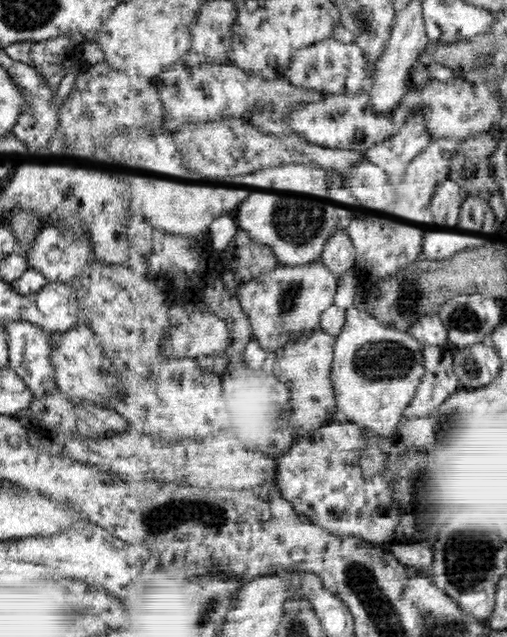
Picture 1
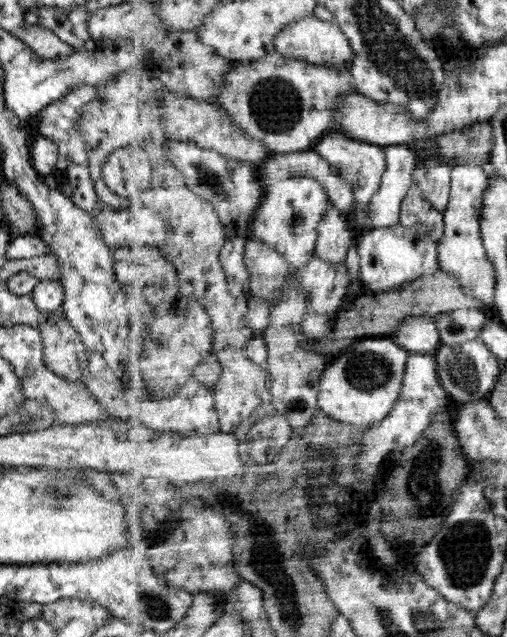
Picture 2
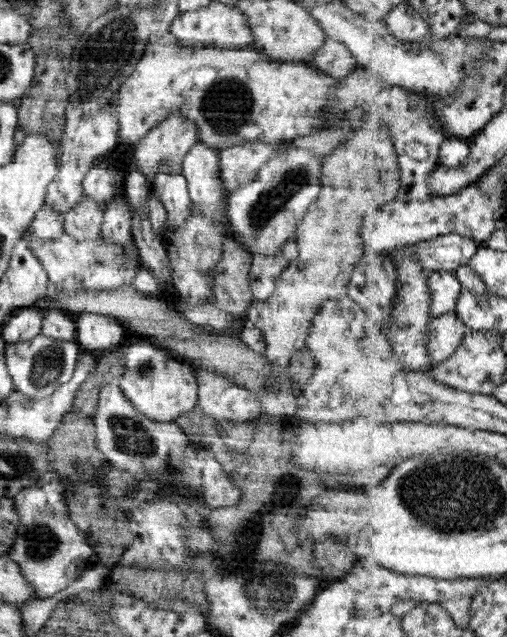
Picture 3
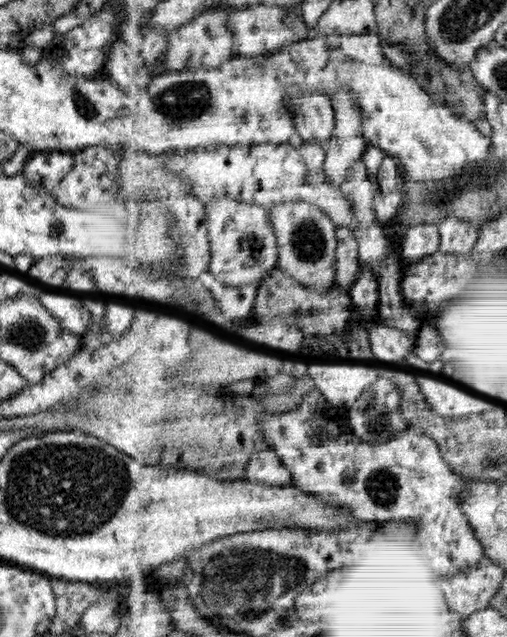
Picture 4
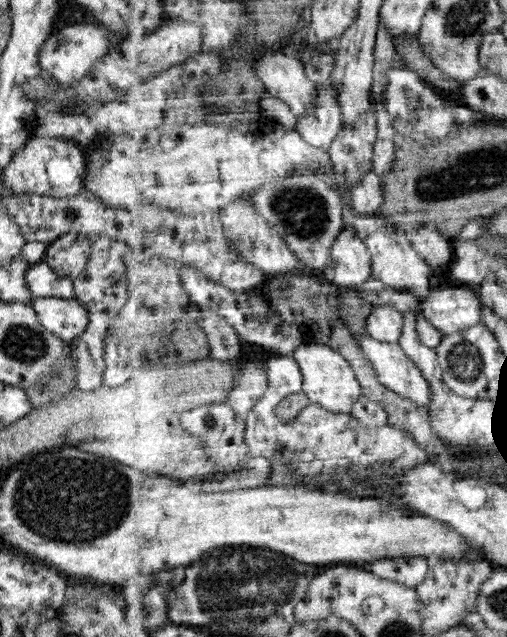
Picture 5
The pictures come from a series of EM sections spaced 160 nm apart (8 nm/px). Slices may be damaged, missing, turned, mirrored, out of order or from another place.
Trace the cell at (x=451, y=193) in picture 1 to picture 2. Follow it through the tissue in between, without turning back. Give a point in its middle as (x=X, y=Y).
(x=436, y=180)

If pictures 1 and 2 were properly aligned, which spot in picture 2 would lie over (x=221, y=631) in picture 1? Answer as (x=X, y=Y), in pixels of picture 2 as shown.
(x=221, y=634)

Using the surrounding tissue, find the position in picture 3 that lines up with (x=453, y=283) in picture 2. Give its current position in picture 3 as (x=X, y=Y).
(x=53, y=283)

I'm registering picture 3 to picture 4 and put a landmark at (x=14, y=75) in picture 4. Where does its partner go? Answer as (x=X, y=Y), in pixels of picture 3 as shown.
(x=489, y=66)

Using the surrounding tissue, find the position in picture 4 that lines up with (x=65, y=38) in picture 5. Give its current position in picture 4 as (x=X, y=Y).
(x=62, y=46)

